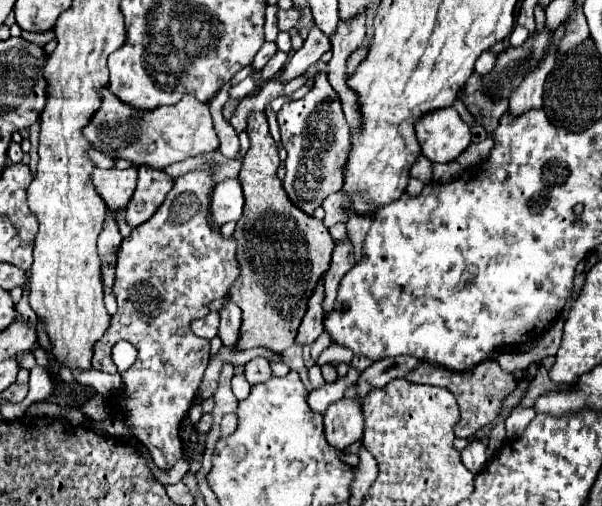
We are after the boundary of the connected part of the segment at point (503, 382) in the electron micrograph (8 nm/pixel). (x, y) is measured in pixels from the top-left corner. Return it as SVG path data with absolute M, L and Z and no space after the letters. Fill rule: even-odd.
M494 358L484 360L482 364L478 364L478 368L470 368L470 372L468 370L466 372L450 372L448 368L422 362L414 372L410 372L406 376L406 380L414 380L416 384L442 386L442 388L450 390L456 396L458 406L460 406L460 422L456 426L456 436L458 438L470 438L480 428L492 424L498 416L502 400L516 388L516 378L512 374L502 372L500 364Z

